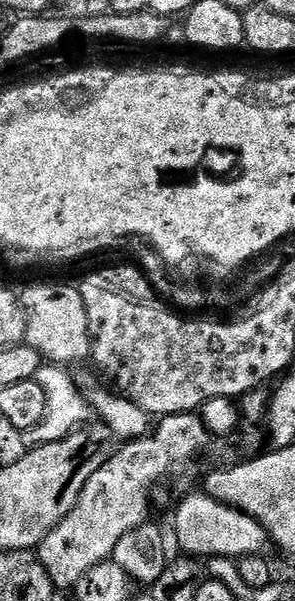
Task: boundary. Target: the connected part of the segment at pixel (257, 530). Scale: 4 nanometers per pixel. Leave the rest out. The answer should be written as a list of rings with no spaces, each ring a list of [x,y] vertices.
[[[205,492],[191,493],[175,509],[175,541],[188,557],[262,557],[268,551],[269,538],[261,523],[249,515],[213,499]]]

